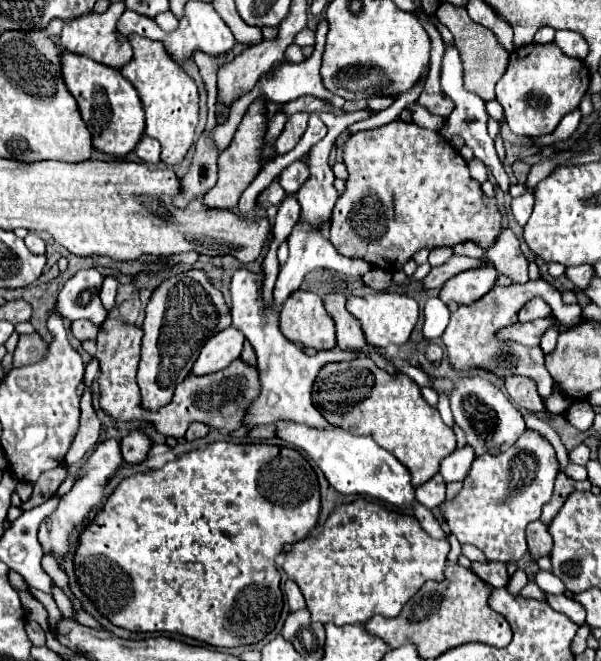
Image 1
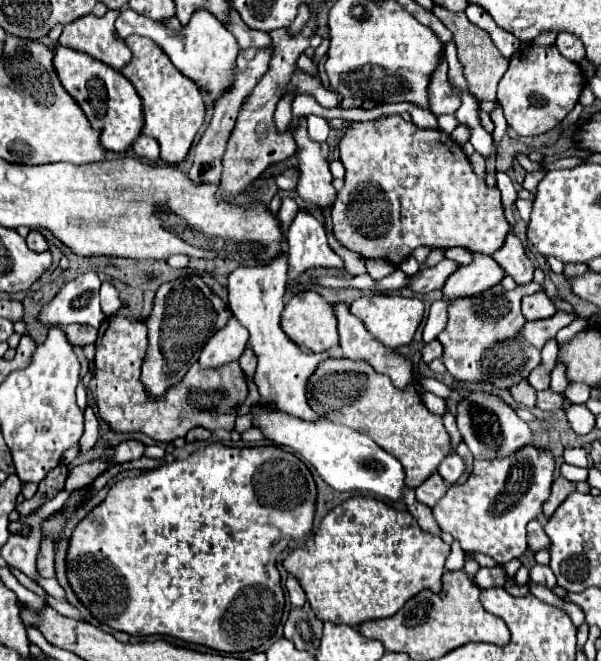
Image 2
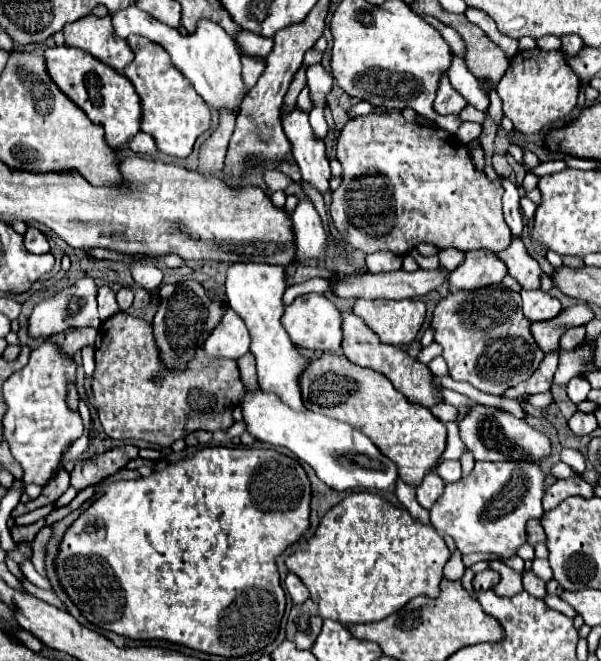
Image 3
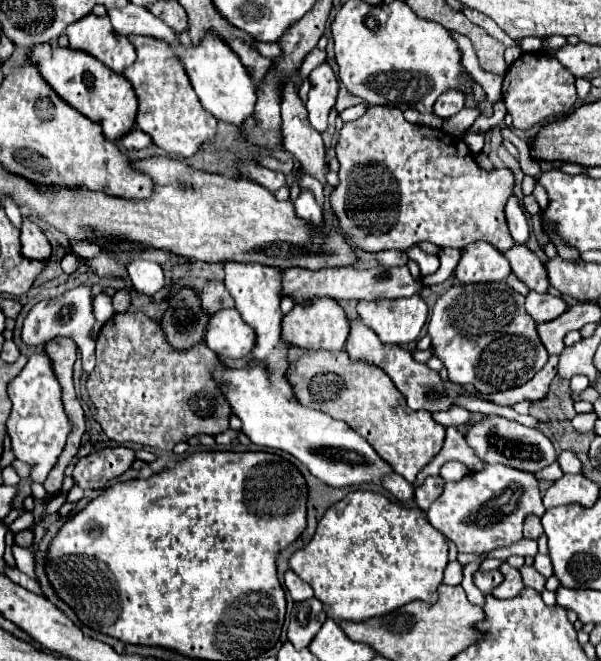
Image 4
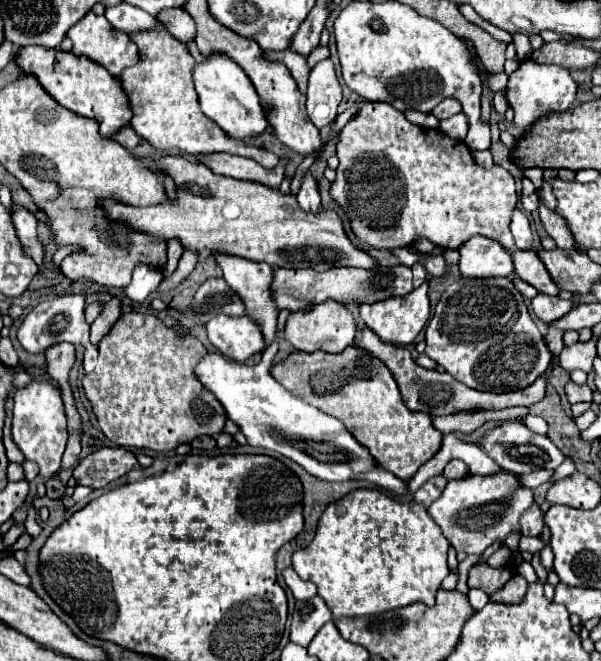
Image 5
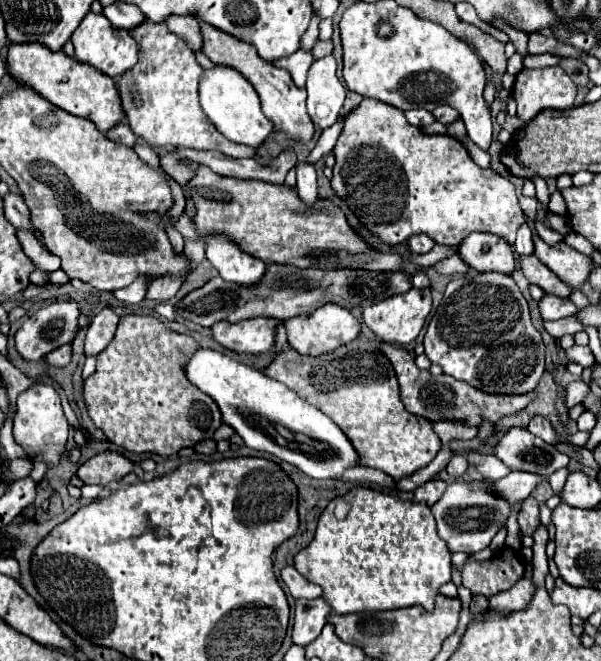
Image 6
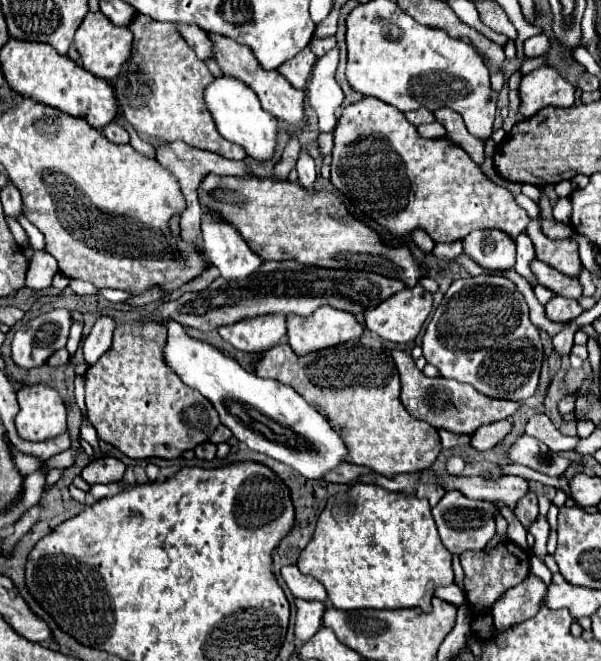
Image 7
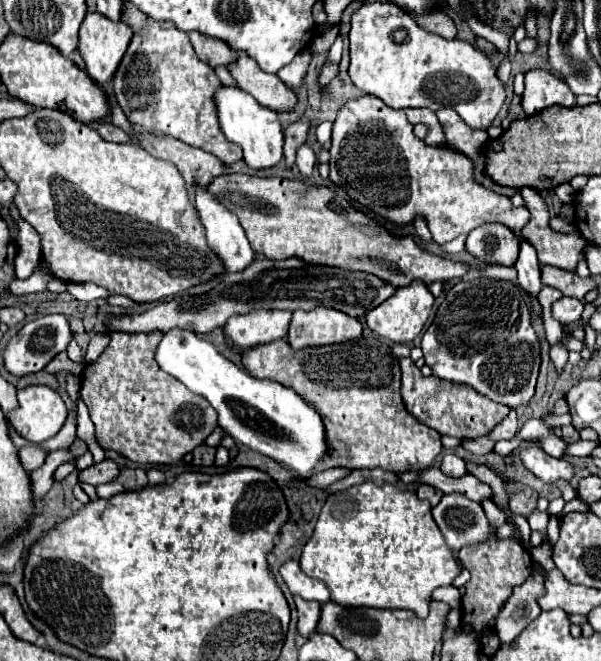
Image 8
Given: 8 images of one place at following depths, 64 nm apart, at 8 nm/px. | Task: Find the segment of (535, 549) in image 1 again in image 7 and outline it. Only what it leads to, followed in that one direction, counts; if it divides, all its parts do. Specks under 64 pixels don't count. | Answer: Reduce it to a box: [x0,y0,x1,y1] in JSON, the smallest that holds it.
[514,492,538,528]

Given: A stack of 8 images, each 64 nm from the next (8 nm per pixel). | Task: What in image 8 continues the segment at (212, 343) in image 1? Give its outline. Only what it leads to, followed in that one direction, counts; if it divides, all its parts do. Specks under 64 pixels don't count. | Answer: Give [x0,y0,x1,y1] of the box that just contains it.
[224,310,290,350]

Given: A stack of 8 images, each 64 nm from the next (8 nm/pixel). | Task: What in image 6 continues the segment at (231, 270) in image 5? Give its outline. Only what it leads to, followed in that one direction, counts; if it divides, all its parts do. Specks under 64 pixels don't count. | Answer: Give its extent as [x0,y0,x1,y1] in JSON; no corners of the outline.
[206,234,266,284]

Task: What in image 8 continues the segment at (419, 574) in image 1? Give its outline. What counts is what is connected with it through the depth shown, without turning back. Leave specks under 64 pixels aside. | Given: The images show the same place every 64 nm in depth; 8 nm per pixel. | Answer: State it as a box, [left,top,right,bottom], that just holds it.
[300,482,460,618]

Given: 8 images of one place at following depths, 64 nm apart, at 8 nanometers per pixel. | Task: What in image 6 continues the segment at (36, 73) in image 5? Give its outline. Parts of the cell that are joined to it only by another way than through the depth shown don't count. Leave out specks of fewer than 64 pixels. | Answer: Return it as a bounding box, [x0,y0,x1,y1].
[6,44,124,134]

